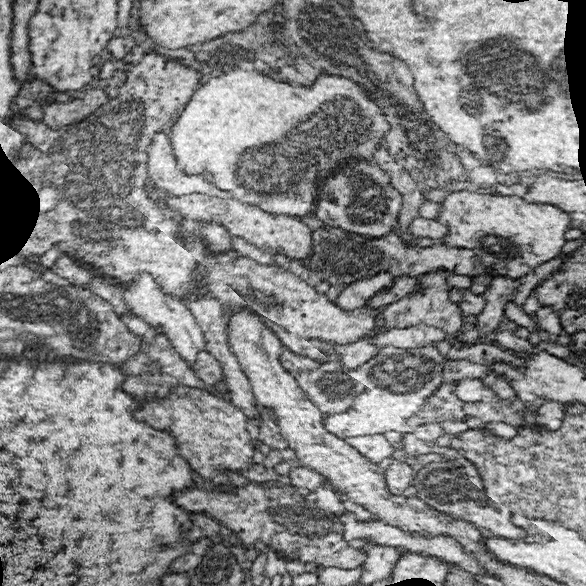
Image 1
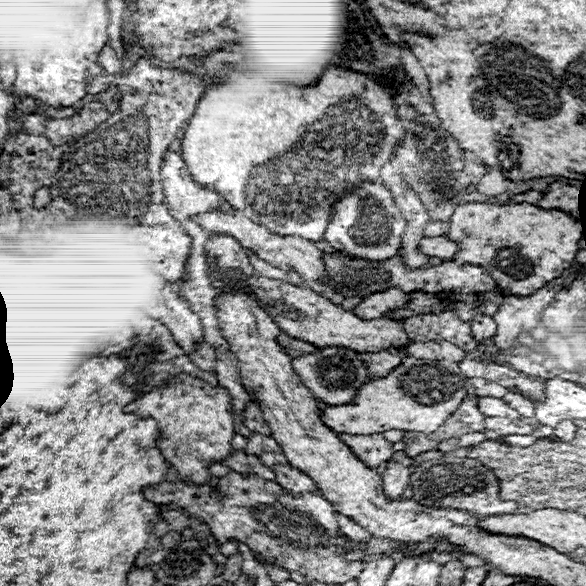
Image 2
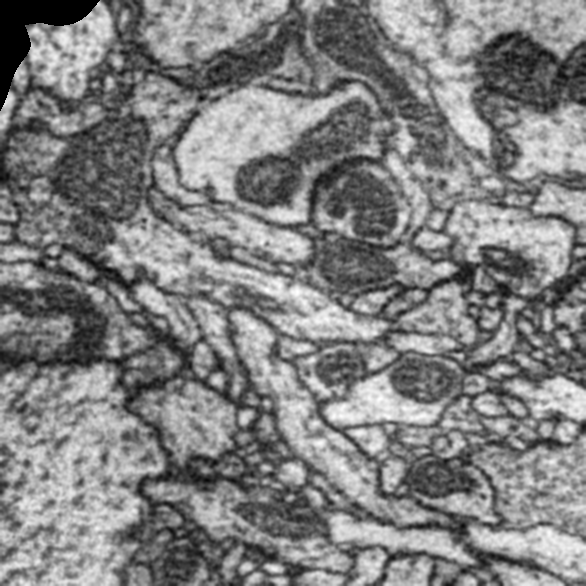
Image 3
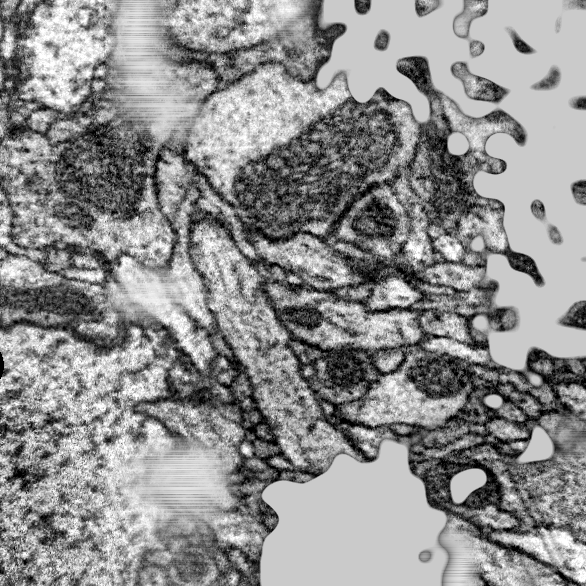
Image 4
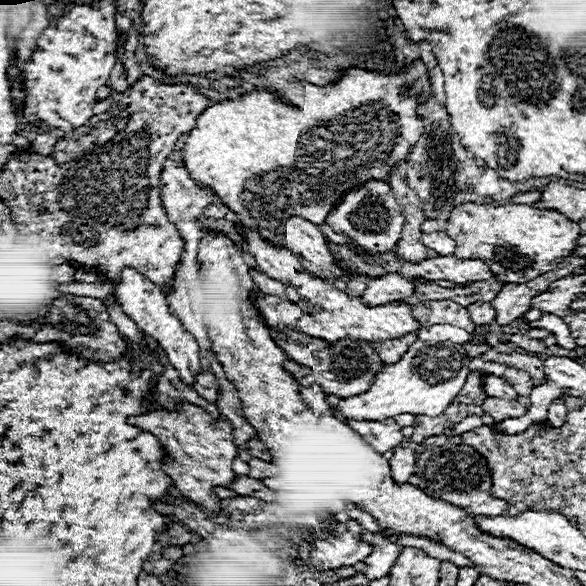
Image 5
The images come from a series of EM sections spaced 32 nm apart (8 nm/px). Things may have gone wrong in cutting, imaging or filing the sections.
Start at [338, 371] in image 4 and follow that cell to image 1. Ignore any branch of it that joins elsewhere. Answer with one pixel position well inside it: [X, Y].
[331, 390]

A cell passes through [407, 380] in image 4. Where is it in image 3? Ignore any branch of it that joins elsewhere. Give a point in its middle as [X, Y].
[415, 390]

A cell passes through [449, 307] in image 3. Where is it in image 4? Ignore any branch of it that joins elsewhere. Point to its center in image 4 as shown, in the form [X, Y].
[447, 325]

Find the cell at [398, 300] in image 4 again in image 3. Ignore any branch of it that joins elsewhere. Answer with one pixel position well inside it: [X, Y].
[372, 303]

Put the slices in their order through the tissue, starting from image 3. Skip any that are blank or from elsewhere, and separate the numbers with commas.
3, 1, 2, 5, 4

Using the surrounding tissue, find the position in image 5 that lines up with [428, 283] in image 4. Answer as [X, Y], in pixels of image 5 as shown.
[424, 277]

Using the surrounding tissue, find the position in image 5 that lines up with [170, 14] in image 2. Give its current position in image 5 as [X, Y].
[170, 36]

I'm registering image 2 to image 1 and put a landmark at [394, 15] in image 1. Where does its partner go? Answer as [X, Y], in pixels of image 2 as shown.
[407, 9]

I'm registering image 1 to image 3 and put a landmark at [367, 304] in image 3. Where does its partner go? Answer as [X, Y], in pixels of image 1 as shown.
[350, 298]

